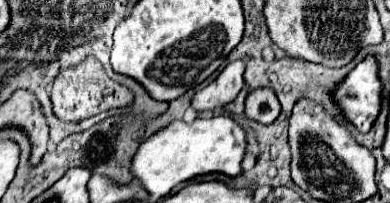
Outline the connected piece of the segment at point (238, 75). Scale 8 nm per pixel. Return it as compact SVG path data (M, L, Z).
M236 60L236 62L230 62L214 82L210 82L208 86L204 86L202 90L198 90L192 98L192 106L194 110L198 112L204 112L204 110L216 110L216 108L222 108L226 106L228 102L232 102L238 92L242 90L244 86L244 64L242 60Z

